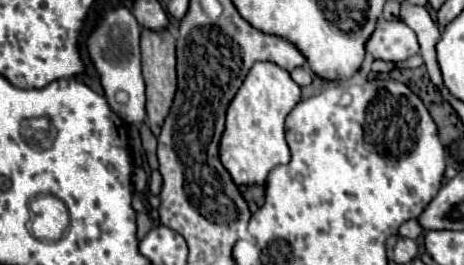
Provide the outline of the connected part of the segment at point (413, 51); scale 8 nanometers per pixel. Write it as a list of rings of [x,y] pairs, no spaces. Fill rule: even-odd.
[[[377,19],[377,27],[365,41],[365,51],[371,61],[403,63],[419,53],[417,37],[411,37],[411,29],[403,21]]]

